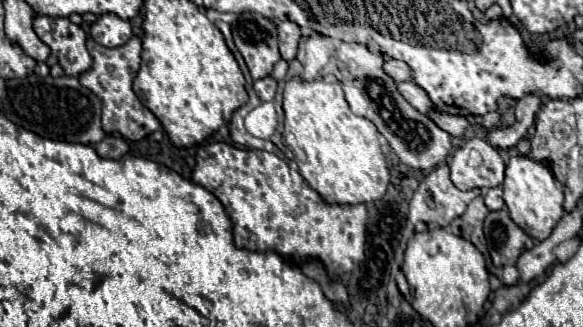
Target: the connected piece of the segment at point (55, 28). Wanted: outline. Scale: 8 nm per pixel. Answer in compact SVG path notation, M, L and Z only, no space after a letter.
M34 17L34 31L58 57L58 63L68 77L80 77L92 67L92 57L86 49L86 33L70 19Z

